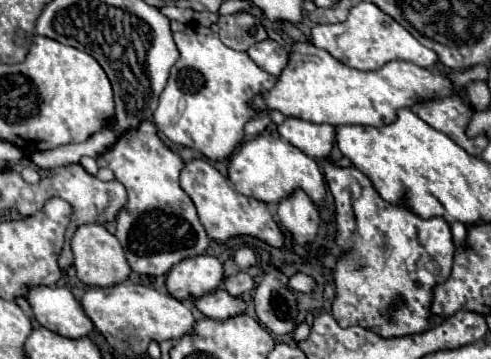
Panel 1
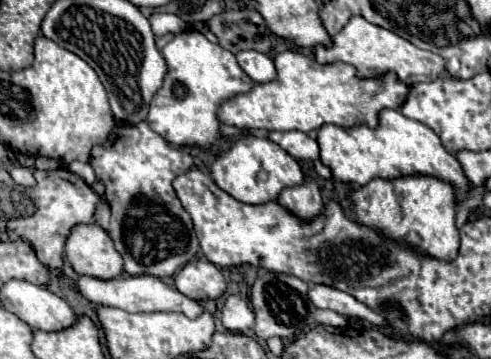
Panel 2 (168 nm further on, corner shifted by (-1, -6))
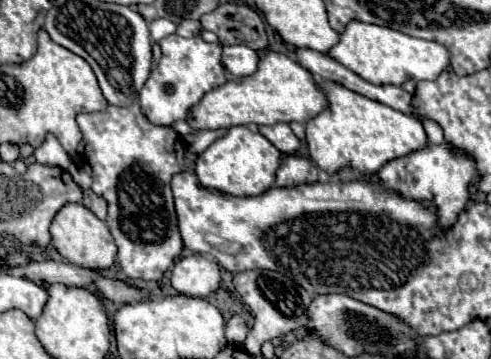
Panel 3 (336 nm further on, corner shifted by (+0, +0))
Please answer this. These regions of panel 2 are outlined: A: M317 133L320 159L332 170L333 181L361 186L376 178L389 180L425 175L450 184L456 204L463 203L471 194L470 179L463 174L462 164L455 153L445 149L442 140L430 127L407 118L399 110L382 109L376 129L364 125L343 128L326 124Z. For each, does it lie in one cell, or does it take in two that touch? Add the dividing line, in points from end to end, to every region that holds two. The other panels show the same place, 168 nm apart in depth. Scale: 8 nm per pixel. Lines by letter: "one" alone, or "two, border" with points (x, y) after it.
A: one

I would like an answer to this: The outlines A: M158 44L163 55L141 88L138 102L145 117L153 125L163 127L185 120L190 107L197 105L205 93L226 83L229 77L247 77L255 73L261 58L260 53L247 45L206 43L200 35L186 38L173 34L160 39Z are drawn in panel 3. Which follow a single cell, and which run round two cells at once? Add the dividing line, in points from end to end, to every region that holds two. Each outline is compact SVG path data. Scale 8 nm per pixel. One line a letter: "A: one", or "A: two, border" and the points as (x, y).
A: two, border (222, 46), (220, 63), (229, 76)

